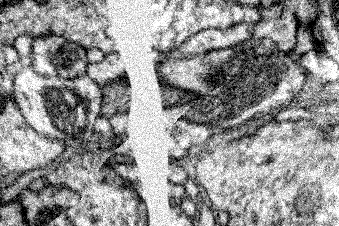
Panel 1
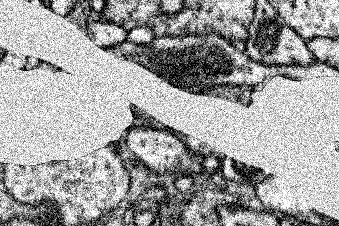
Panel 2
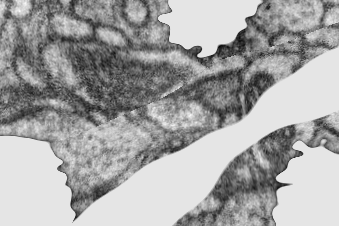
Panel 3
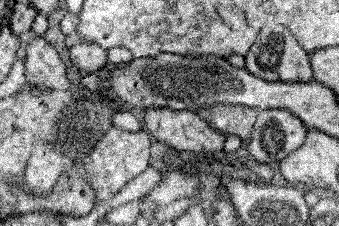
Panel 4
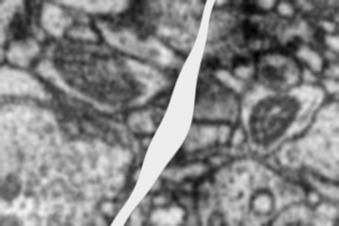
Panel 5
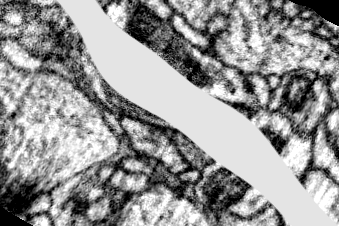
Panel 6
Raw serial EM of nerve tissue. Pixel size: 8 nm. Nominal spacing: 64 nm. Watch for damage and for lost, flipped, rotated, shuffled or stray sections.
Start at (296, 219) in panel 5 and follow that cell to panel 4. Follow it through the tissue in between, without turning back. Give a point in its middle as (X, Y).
(277, 215)

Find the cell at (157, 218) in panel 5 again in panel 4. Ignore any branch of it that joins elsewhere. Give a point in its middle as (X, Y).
(191, 225)

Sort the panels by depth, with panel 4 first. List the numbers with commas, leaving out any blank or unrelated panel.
4, 2, 3, 6, 1, 5

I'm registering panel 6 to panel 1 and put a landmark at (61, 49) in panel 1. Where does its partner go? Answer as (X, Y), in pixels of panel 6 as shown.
(303, 84)

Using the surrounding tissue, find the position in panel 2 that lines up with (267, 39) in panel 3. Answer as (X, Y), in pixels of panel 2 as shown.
(302, 41)

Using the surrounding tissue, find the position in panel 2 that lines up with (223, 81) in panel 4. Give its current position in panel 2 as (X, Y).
(220, 63)

